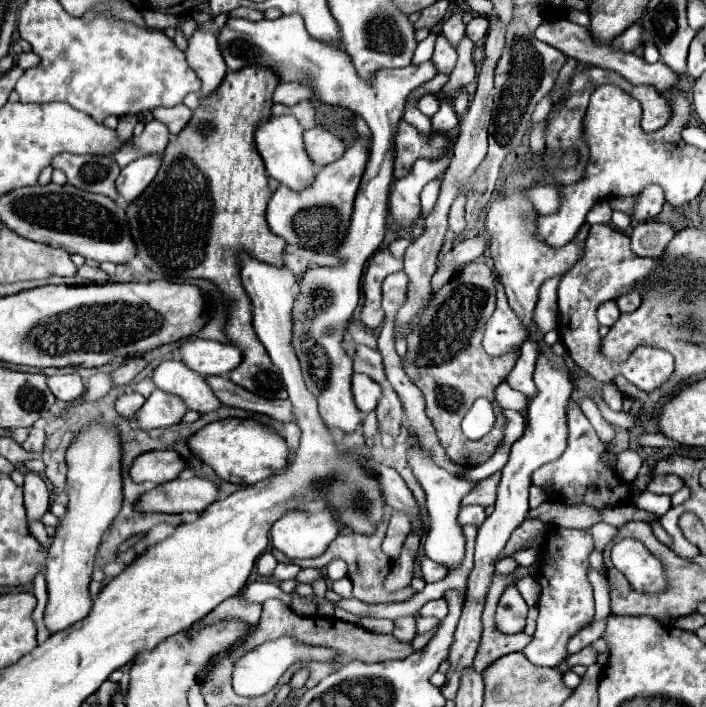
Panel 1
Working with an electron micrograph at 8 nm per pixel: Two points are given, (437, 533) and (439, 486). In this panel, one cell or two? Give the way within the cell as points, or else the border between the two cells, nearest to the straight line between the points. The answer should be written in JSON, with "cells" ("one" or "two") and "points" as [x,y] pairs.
{"cells":"one","points":[[441,510]]}

